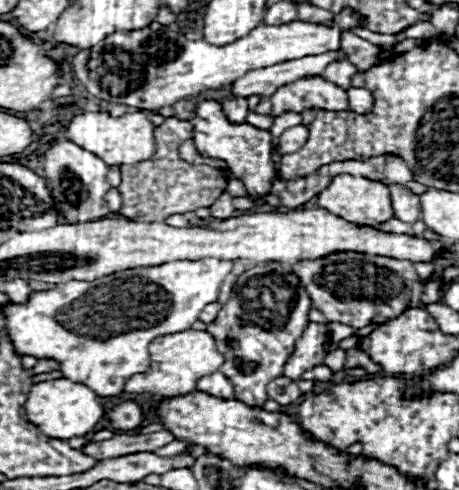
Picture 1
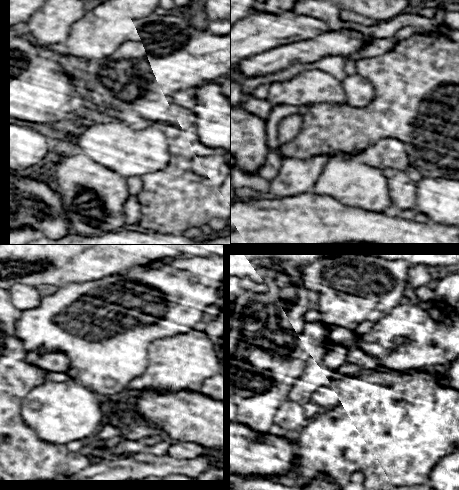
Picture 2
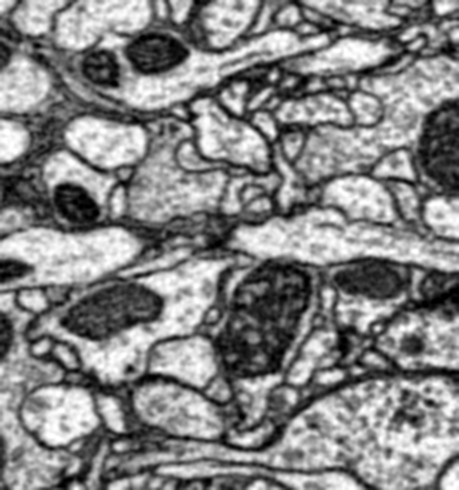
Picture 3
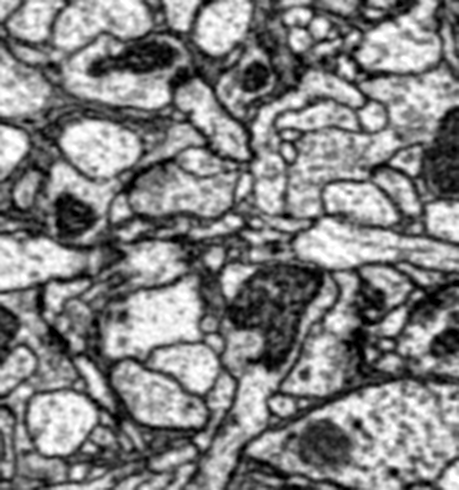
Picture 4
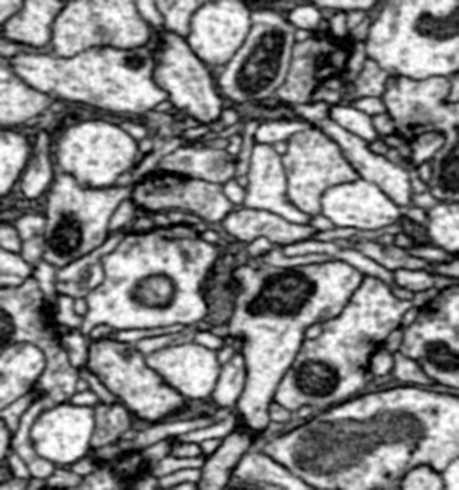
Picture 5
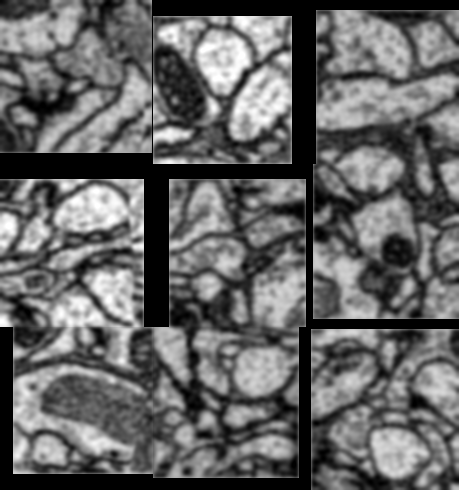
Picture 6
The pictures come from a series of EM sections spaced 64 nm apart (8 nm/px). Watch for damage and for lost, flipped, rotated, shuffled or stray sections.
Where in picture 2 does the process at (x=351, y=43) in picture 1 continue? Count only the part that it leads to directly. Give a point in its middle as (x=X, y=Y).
(x=326, y=12)

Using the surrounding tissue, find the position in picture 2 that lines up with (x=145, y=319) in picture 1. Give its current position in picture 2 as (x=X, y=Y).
(x=144, y=320)

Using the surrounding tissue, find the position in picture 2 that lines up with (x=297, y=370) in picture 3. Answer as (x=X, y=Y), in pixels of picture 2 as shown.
(x=302, y=390)

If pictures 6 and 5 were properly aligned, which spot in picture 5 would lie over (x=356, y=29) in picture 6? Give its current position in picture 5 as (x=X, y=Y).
(x=109, y=7)

